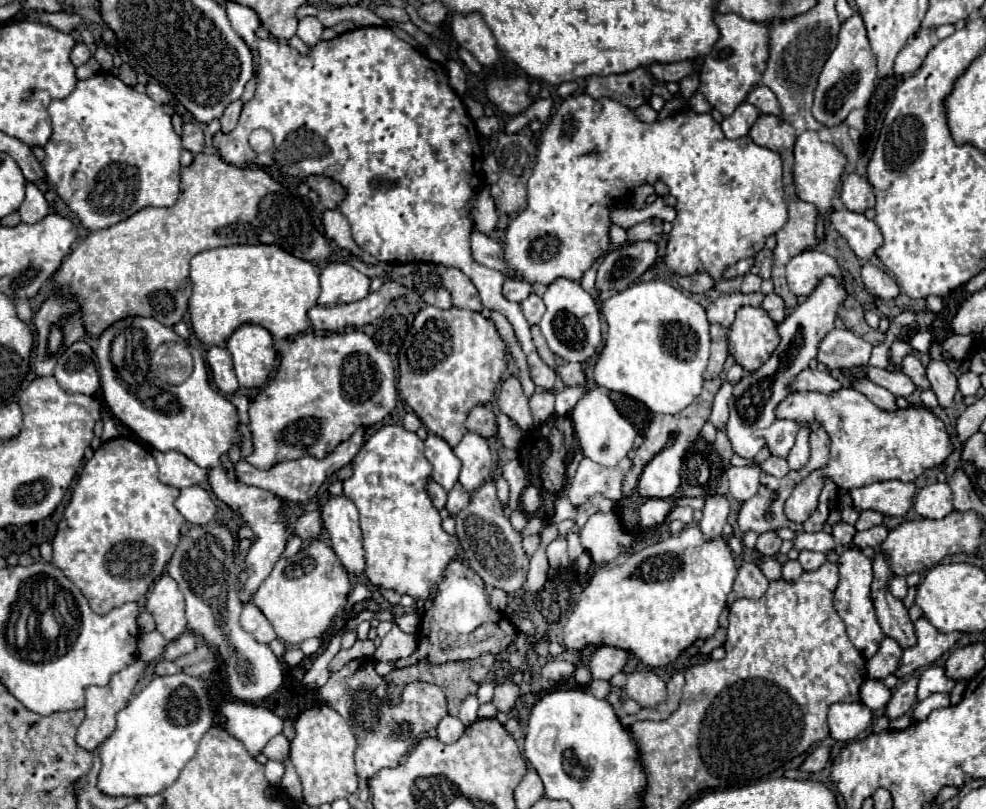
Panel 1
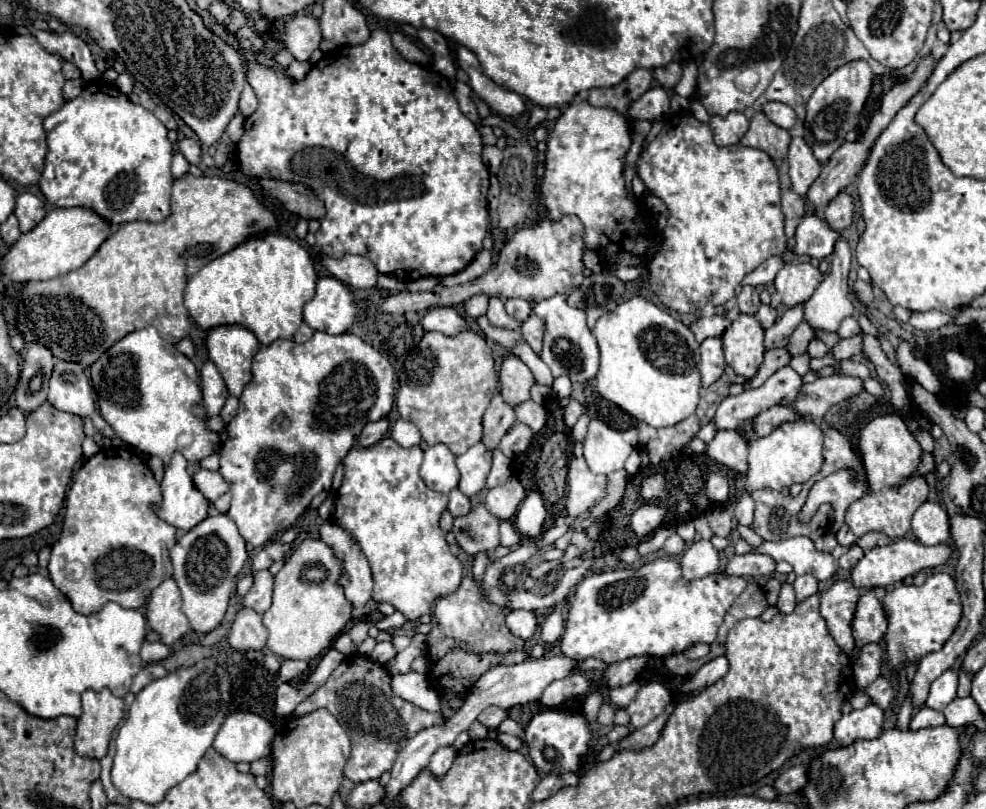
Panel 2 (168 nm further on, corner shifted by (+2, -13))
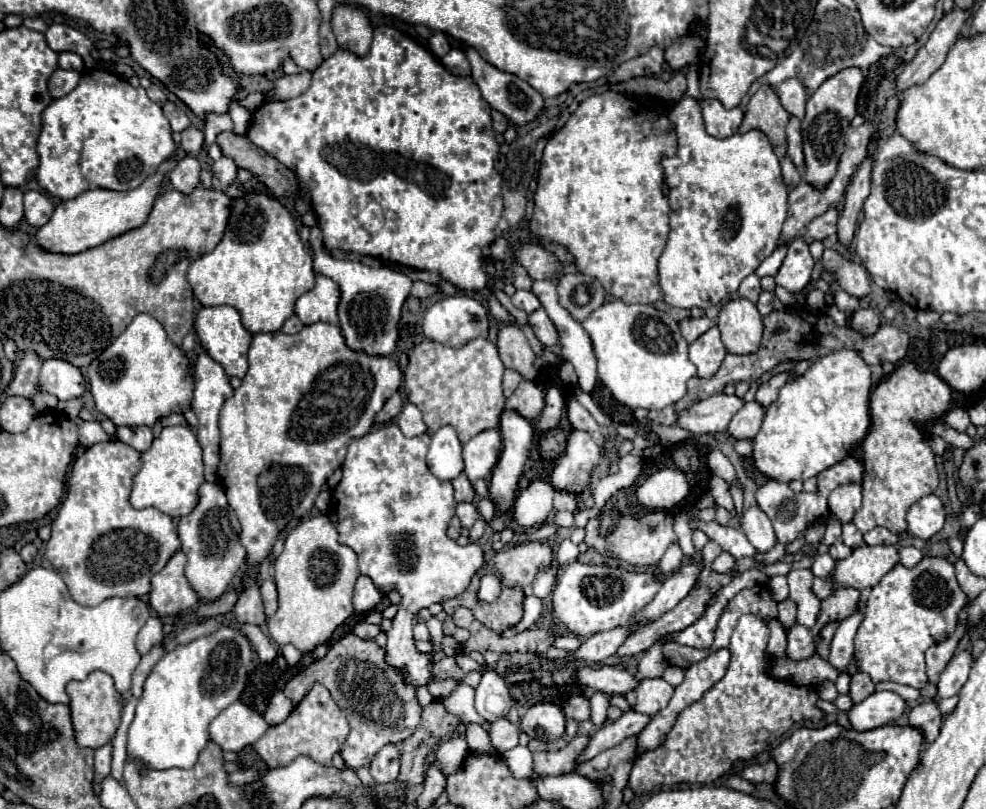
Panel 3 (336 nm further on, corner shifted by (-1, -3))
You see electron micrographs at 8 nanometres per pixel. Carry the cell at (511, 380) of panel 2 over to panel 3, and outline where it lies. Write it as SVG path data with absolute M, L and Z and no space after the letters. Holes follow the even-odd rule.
M505 323L499 329L497 349L499 349L501 361L505 363L505 367L519 371L529 381L535 379L535 375L537 375L537 369L533 365L535 353L521 327L517 327L515 323Z

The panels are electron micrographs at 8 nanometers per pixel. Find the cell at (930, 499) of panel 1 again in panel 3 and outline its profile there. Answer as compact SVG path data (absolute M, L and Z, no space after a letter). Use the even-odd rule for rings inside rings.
M927 495L907 511L907 533L919 539L931 539L945 523L945 509L937 495Z

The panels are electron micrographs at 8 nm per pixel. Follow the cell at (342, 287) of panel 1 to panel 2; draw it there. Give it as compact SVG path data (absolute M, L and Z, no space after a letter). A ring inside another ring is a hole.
M320 277L314 299L304 305L304 321L314 331L330 335L346 333L356 315L358 307L352 289L336 277Z

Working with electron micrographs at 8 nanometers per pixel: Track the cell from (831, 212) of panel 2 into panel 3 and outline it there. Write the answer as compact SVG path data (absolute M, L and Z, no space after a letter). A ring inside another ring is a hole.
M831 207L825 215L815 217L815 219L807 225L807 229L805 229L805 233L803 233L803 239L805 239L807 243L823 241L825 237L833 235L835 231L837 231L837 209Z

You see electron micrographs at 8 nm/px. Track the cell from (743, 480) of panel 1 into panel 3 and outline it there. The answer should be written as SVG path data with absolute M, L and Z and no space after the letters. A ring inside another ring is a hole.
M757 505L755 507L749 507L743 513L741 523L739 523L739 529L747 535L749 543L755 547L757 553L767 553L777 543L777 535L773 531L771 519Z

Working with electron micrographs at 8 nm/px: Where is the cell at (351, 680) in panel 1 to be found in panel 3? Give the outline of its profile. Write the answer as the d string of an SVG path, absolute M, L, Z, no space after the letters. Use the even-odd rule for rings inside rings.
M353 633L345 635L337 641L323 659L311 663L299 675L295 675L283 689L283 693L293 701L299 703L303 691L307 691L313 683L321 683L329 687L333 699L337 703L343 701L347 709L347 719L351 733L341 745L341 757L345 765L351 769L359 769L369 765L375 753L385 747L387 743L399 743L409 737L421 721L421 705L417 703L415 689L405 685L401 675L385 663L383 649L373 639L361 639Z

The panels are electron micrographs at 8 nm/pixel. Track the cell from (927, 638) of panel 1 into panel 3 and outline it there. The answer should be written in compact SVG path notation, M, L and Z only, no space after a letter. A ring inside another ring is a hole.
M855 673L853 675L851 689L849 689L849 697L851 697L853 705L867 699L873 691L875 691L875 683L869 679L869 675L865 675L865 673Z

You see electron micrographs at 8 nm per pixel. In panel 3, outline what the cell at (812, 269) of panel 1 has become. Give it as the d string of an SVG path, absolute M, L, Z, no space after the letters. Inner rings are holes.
M797 237L787 247L787 255L775 275L775 283L791 293L799 293L809 283L813 265L815 259L809 253L809 245L801 237Z

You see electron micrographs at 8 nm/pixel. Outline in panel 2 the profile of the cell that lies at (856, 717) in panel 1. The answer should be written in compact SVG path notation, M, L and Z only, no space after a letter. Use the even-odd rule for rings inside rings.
M868 705L860 711L850 711L834 725L834 739L840 747L846 747L858 739L876 739L884 721L884 711L878 705Z

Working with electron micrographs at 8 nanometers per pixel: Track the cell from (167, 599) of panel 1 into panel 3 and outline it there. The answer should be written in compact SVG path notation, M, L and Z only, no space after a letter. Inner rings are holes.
M177 551L167 565L151 577L153 589L149 593L149 605L159 615L177 615L199 605L199 595L185 577L185 561L183 551Z

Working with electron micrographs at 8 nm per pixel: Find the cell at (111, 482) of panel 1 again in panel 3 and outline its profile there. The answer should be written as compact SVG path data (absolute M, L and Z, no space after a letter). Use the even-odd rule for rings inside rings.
M121 441L97 443L73 463L67 497L51 525L45 557L81 605L97 605L109 597L147 595L151 577L179 549L177 525L169 515L153 507L137 511L129 505L133 475L139 467L139 451Z

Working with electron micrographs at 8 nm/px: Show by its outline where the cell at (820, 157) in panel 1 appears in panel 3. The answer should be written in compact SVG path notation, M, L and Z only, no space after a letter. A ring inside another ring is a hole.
M791 117L787 123L787 143L789 157L797 169L803 169L803 141L801 141L801 121Z

